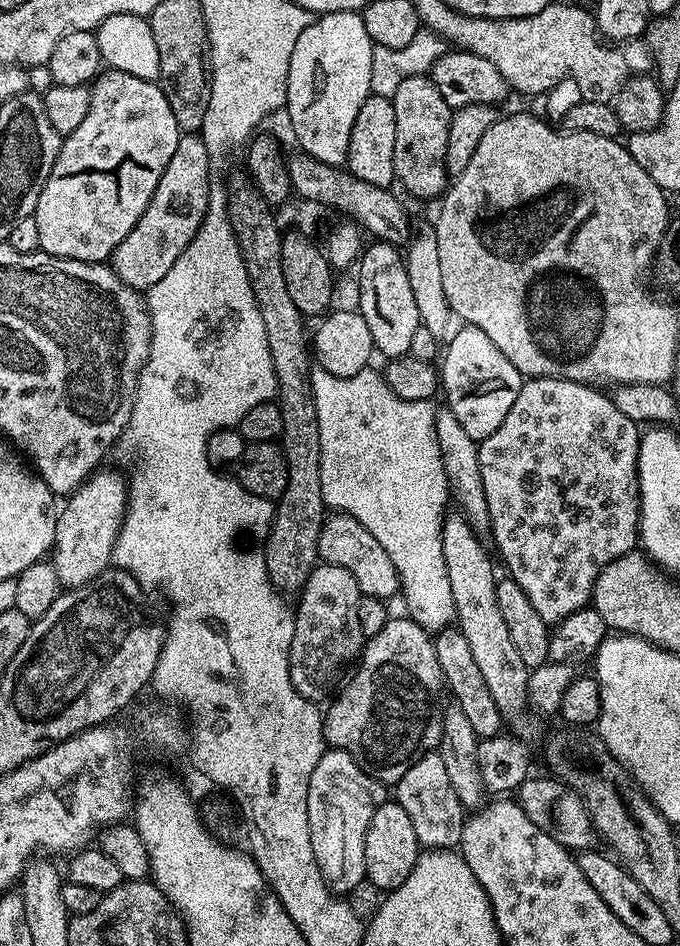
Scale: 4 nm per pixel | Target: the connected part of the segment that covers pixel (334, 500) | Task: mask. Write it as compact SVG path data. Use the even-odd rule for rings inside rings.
M369 366L358 370L350 378L338 378L337 376L328 376L328 392L320 393L324 384L318 378L312 380L312 390L314 395L314 410L320 413L321 421L326 422L326 430L320 434L320 453L322 454L322 498L329 509L336 512L344 512L347 516L353 516L374 538L378 538L378 543L382 545L382 550L390 554L390 562L394 562L394 570L398 570L400 579L400 592L404 596L404 608L409 620L418 622L430 634L440 632L442 629L449 627L456 619L454 610L454 594L450 594L450 582L446 578L446 558L442 558L442 526L446 515L446 507L450 502L450 489L446 470L442 466L442 454L438 450L438 434L434 434L434 422L436 421L436 411L432 400L419 400L410 402L406 398L398 398L390 386L386 386L383 375L379 371L375 372L375 367Z

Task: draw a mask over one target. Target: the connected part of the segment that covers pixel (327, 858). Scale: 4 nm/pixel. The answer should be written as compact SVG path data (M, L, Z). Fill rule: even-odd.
M328 748L318 758L314 774L310 774L310 786L306 798L310 846L314 846L314 858L328 887L336 894L348 894L366 877L366 830L374 810L386 803L386 785L376 780L350 754L337 748Z

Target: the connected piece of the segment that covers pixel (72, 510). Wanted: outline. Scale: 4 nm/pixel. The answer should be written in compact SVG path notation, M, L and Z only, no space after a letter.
M97 470L63 501L56 513L56 529L50 553L50 563L58 574L61 585L65 589L77 588L90 582L98 574L102 574L112 564L112 551L120 537L120 527L124 521L124 511L128 509L128 480L116 472Z

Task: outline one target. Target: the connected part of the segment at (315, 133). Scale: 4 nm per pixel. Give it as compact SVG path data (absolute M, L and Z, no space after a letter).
M326 12L317 15L306 26L306 30L302 30L302 34L298 34L298 42L294 42L294 54L290 54L290 74L288 75L288 102L286 105L286 113L288 112L288 120L292 123L292 132L296 135L299 151L310 154L318 162L324 162L333 166L340 166L347 161L348 147L350 146L350 130L354 130L354 118L358 118L358 110L362 110L362 102L366 102L366 98L371 93L371 54L374 45L370 34L366 34L366 26L364 18L358 12Z

